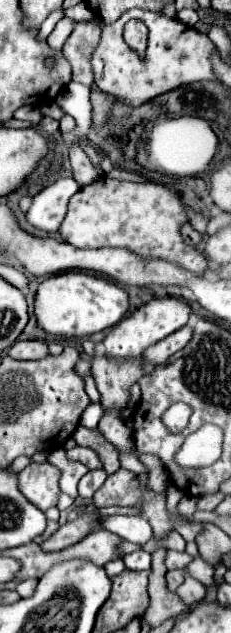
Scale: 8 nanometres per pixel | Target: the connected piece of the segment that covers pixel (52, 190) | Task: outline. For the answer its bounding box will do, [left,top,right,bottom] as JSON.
[27,177,79,233]

